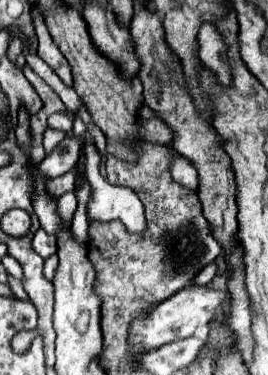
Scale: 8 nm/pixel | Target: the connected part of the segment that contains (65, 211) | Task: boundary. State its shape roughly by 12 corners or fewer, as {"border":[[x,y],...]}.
{"border":[[74,192],[58,198],[58,208],[64,226],[70,226],[76,196]]}

